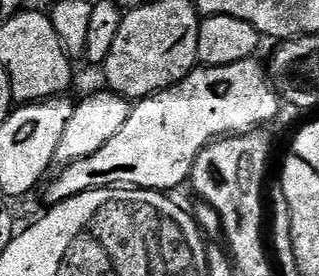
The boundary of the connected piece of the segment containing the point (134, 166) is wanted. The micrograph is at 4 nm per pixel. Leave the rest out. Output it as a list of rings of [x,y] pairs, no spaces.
[[[256,59],[230,63],[229,65],[213,65],[197,67],[188,76],[173,85],[171,89],[161,89],[151,97],[139,98],[131,106],[126,123],[114,139],[107,141],[94,155],[86,155],[86,159],[72,161],[63,166],[60,174],[47,182],[48,190],[44,193],[45,206],[51,207],[70,199],[74,195],[82,195],[95,189],[113,187],[135,187],[137,189],[159,189],[172,191],[180,184],[187,182],[192,175],[196,157],[209,141],[218,141],[221,137],[230,137],[238,133],[250,133],[259,130],[260,125],[272,121],[280,113],[282,98],[268,79],[265,66]]]

